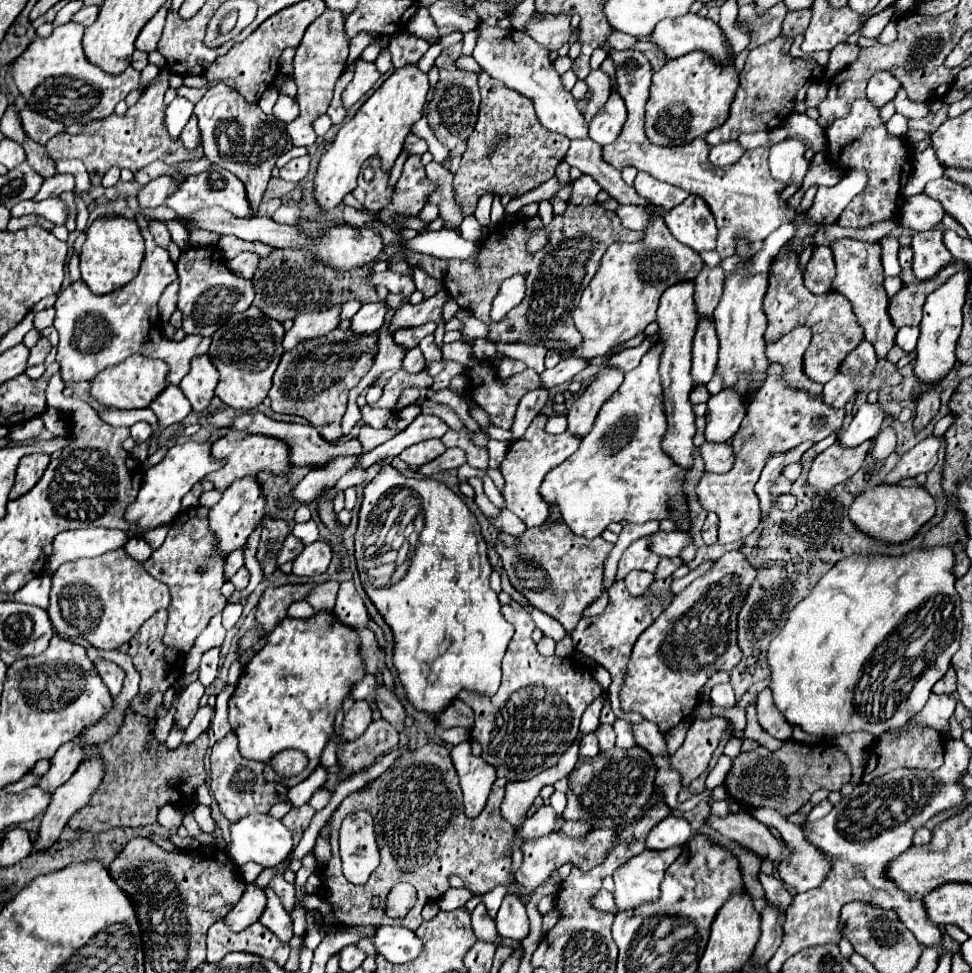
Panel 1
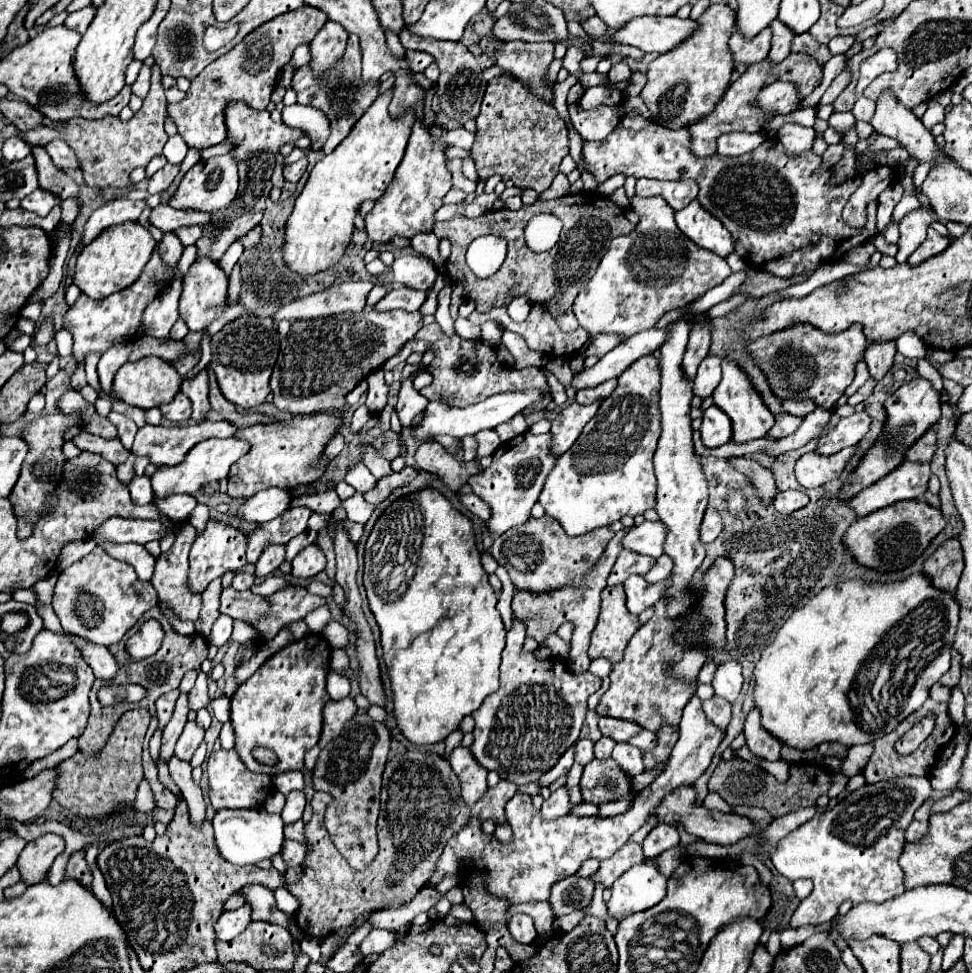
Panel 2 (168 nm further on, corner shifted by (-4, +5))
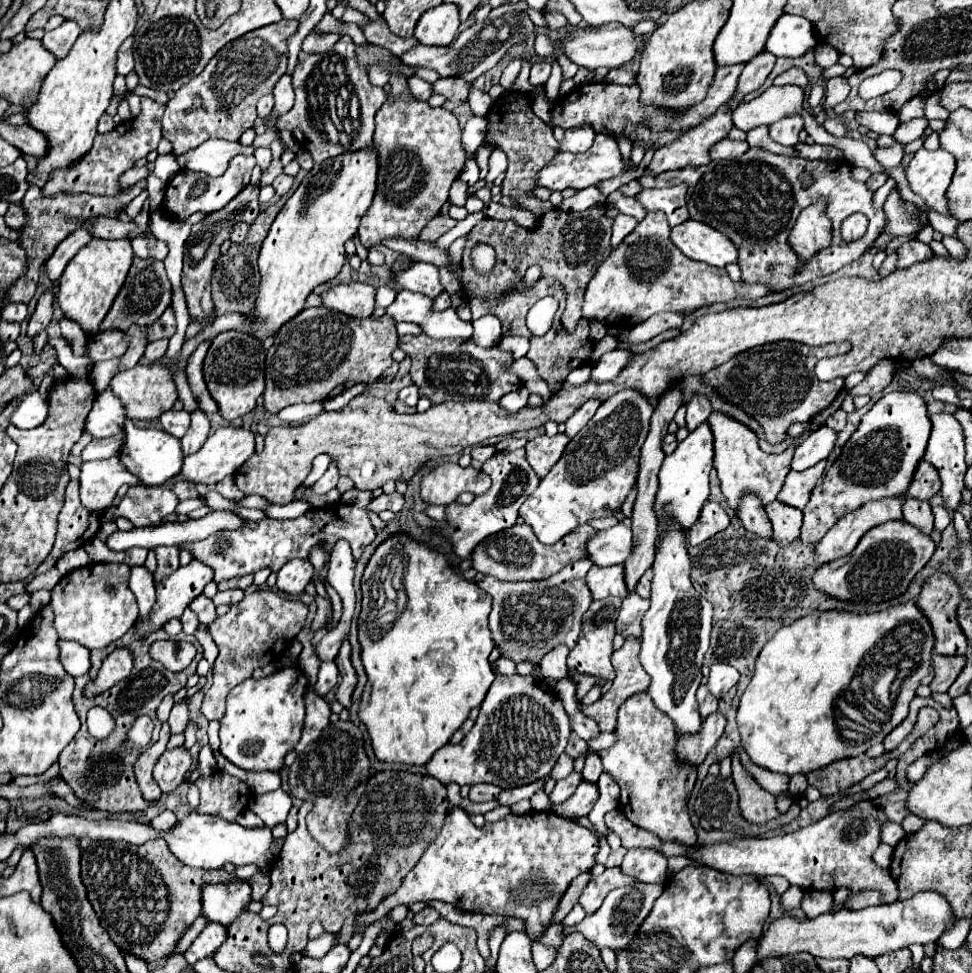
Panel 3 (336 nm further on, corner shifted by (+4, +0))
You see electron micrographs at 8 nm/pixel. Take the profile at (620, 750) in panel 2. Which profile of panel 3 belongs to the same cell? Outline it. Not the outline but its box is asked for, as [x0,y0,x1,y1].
[589,772,619,835]

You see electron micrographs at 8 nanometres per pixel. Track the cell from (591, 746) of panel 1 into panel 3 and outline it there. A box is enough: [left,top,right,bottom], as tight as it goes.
[551,753,575,781]

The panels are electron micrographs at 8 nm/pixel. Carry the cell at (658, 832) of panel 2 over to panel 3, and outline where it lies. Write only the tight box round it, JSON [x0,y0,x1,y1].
[621,849,667,883]

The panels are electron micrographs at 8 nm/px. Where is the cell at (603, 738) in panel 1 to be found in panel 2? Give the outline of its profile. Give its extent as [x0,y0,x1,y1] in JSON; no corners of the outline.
[595,738,615,760]

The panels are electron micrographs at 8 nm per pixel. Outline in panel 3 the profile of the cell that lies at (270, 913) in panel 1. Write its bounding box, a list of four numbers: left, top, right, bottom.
[203,881,251,925]

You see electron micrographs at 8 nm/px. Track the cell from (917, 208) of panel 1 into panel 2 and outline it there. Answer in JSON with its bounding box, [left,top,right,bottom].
[895,208,935,264]

